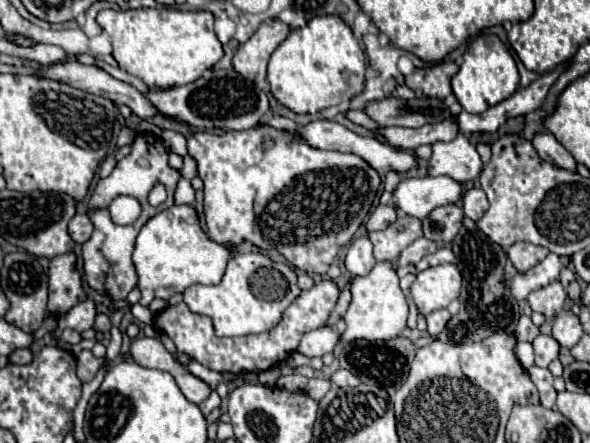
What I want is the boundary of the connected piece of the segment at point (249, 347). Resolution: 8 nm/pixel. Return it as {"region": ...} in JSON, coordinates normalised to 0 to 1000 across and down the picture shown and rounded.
{"region":[[[564,632],[537,637],[527,655],[514,655],[503,682],[497,682],[497,691],[483,700],[480,722],[459,749],[449,754],[371,763],[364,754],[358,718],[324,704],[314,691],[314,682],[283,691],[269,709],[263,709],[263,740],[269,749],[280,749],[297,772],[303,795],[317,799],[324,813],[334,813],[364,840],[446,840],[483,817],[497,795],[503,795],[514,754],[551,736],[558,704],[571,686],[571,673],[575,673],[575,650],[568,646]]]}

